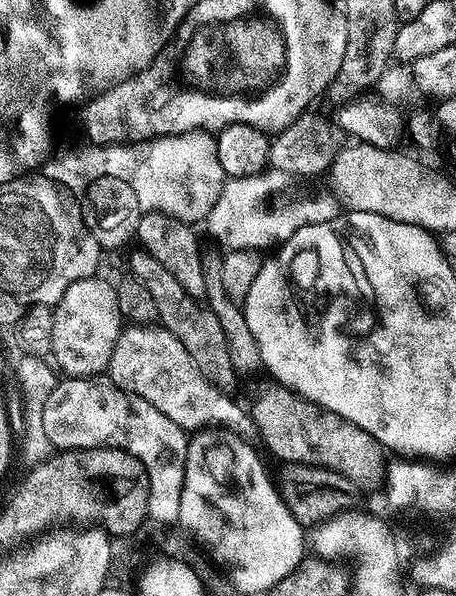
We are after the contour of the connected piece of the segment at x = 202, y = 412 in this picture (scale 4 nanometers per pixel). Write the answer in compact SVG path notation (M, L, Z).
M130 324L123 329L112 352L108 378L115 386L129 394L148 400L152 408L164 412L168 420L172 420L180 429L187 432L197 432L207 424L213 423L210 421L213 420L214 414L234 414L238 410L237 404L232 400L234 398L229 393L222 393L206 380L180 340L159 324Z

